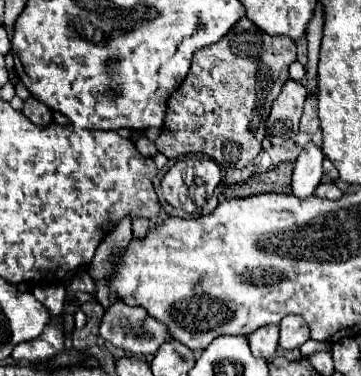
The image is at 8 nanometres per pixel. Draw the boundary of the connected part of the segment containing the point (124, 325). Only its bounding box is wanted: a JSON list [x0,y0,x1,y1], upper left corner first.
[100,300,170,358]

